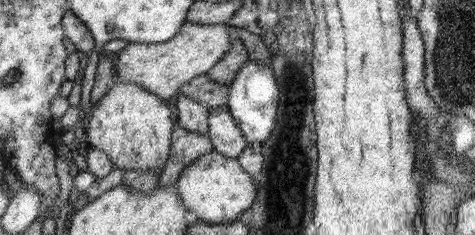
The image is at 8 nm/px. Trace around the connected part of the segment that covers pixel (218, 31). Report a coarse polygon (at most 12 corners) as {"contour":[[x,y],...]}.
{"contour":[[227,24],[128,43],[114,77],[168,100],[230,50]]}

